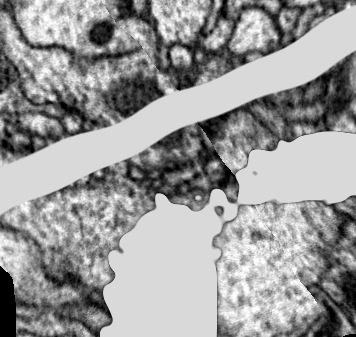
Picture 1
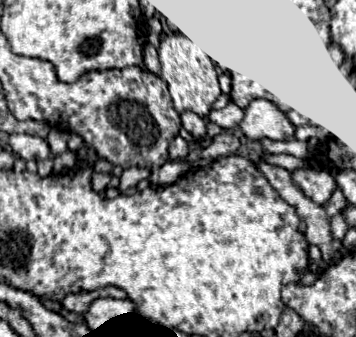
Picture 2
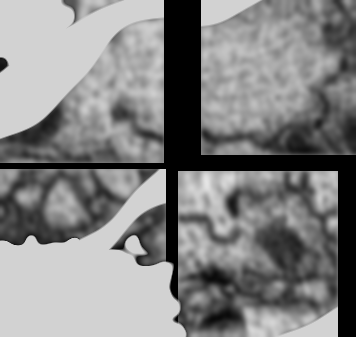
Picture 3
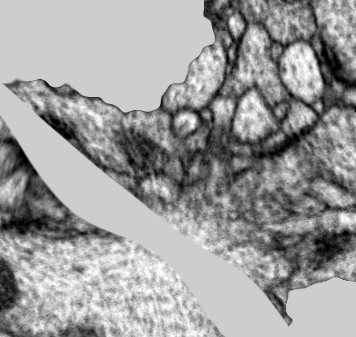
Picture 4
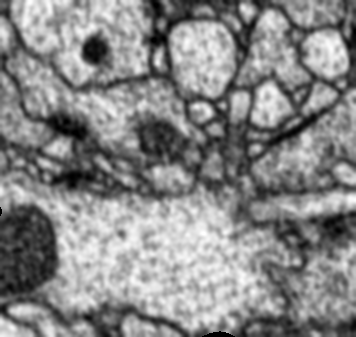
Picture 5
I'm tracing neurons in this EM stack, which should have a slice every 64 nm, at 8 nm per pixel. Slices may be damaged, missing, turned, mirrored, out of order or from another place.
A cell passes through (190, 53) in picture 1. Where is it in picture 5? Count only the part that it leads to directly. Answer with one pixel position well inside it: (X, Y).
(202, 112)

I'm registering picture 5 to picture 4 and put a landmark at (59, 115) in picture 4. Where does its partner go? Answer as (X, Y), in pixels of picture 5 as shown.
(72, 112)

